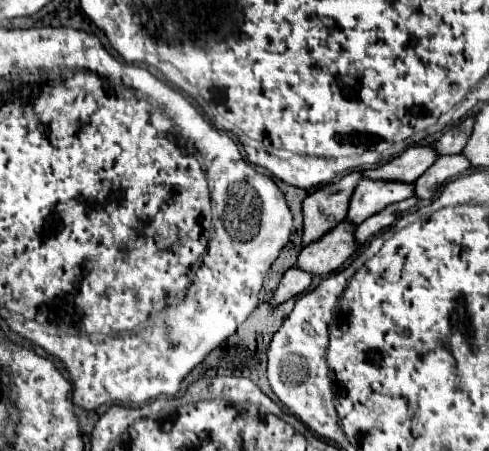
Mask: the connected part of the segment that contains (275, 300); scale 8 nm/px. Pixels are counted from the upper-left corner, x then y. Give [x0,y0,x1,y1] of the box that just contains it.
[271,266,313,306]

